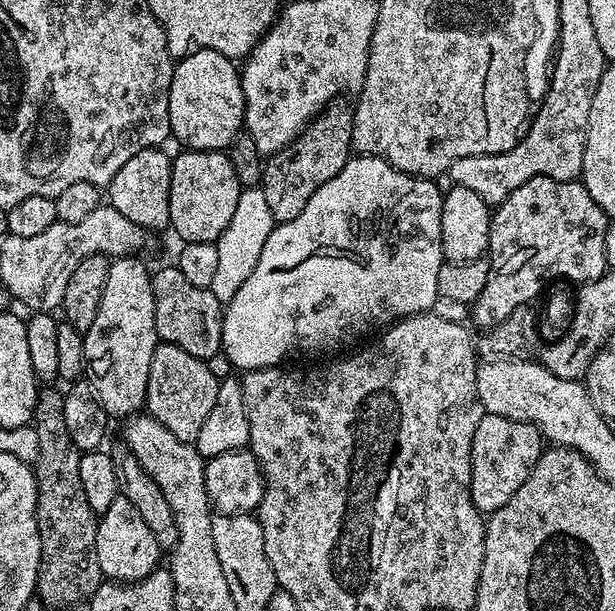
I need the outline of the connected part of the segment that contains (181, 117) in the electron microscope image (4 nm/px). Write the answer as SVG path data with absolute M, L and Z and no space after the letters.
M197 48L176 63L173 82L169 86L169 122L171 136L196 152L217 152L230 149L235 137L244 131L245 94L243 77L236 61L208 48Z

